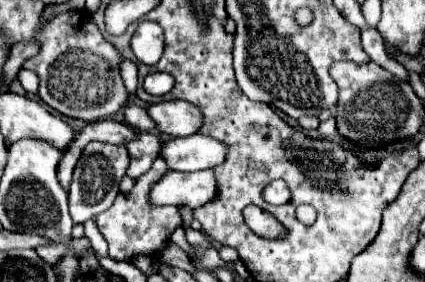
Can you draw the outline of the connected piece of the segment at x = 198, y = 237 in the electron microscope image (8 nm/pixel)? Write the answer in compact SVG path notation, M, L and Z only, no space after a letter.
M186 228L186 240L190 242L190 244L194 244L194 246L208 246L208 248L212 248L212 242L202 234L202 232L196 232L196 230L192 230L192 228Z

